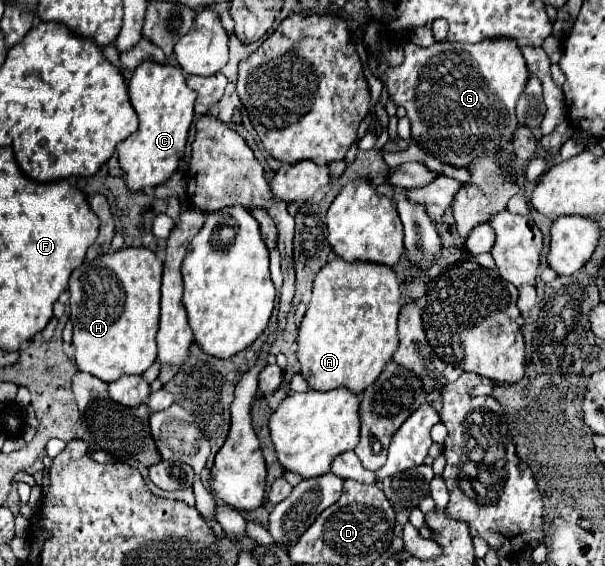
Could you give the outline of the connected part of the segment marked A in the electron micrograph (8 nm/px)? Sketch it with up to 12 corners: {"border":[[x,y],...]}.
{"border":[[323,266],[297,334],[311,390],[361,394],[393,358],[389,266]]}

